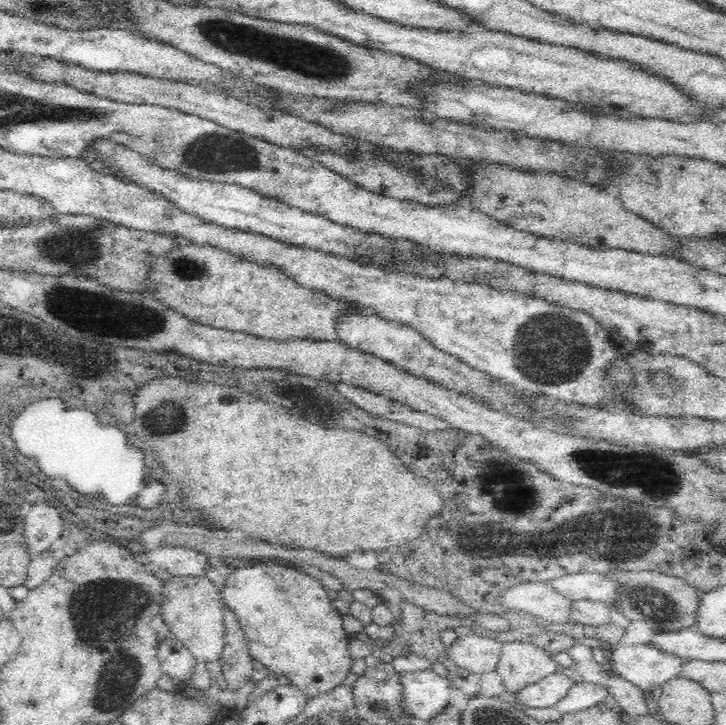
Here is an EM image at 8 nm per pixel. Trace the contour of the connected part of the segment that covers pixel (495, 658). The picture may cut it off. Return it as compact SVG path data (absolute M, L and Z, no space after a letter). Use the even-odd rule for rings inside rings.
M462 635L449 646L447 654L459 668L482 674L496 670L502 654L502 644L486 636Z

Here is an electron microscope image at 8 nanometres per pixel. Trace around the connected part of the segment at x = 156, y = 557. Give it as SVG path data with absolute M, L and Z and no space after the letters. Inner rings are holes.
M170 545L154 550L142 547L142 559L155 569L162 568L172 576L204 576L210 569L214 569L217 564L212 564L214 558L204 556L205 553L194 552L188 548Z

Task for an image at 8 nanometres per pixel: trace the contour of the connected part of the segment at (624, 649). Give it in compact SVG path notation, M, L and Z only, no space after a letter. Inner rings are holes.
M620 646L614 652L606 653L610 669L616 675L648 691L680 677L683 664L690 660L657 646Z

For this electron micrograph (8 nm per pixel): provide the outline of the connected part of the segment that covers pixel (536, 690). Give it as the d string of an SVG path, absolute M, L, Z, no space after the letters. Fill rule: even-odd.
M559 670L540 682L514 693L513 697L530 708L552 708L567 696L572 685L576 685L576 682Z

